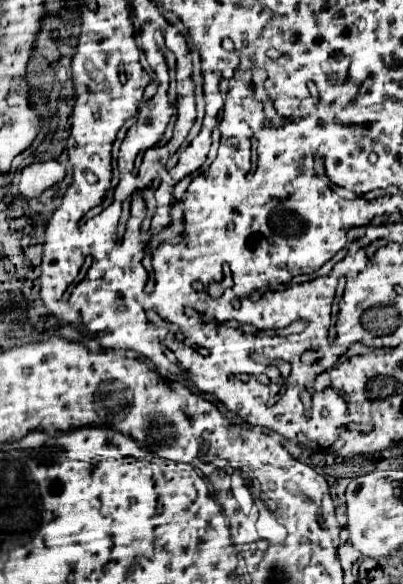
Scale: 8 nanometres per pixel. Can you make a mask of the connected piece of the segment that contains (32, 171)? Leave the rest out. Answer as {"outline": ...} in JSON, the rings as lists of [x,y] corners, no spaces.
{"outline":[[[54,160],[48,162],[34,162],[30,166],[24,168],[22,178],[20,178],[20,196],[22,198],[36,198],[40,196],[46,188],[54,186],[56,182],[60,182],[64,178],[66,170],[64,166],[60,166]]]}

